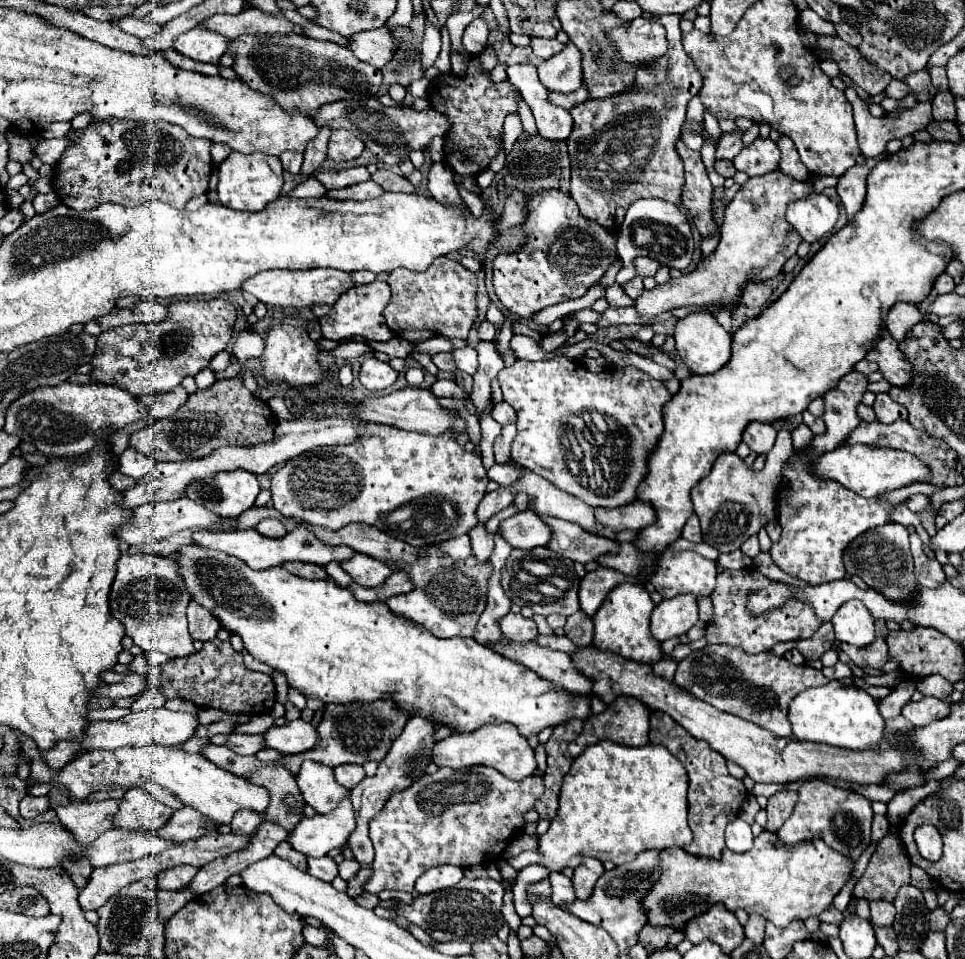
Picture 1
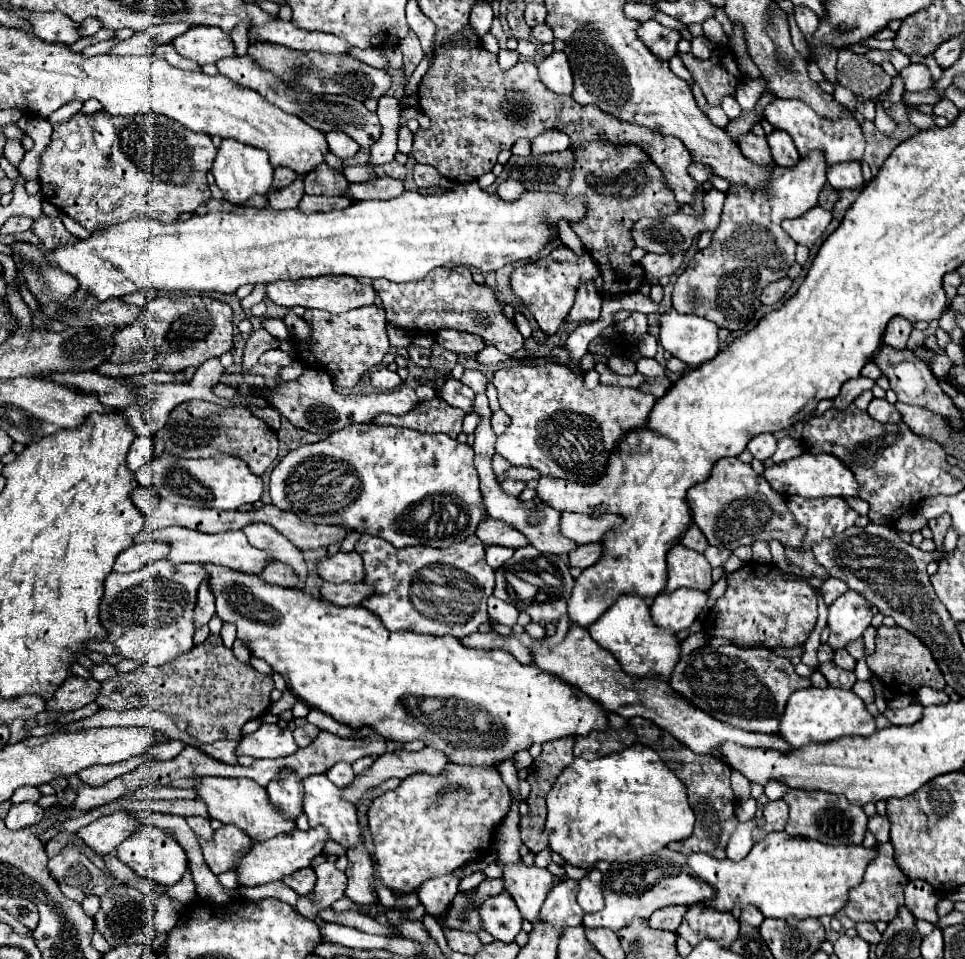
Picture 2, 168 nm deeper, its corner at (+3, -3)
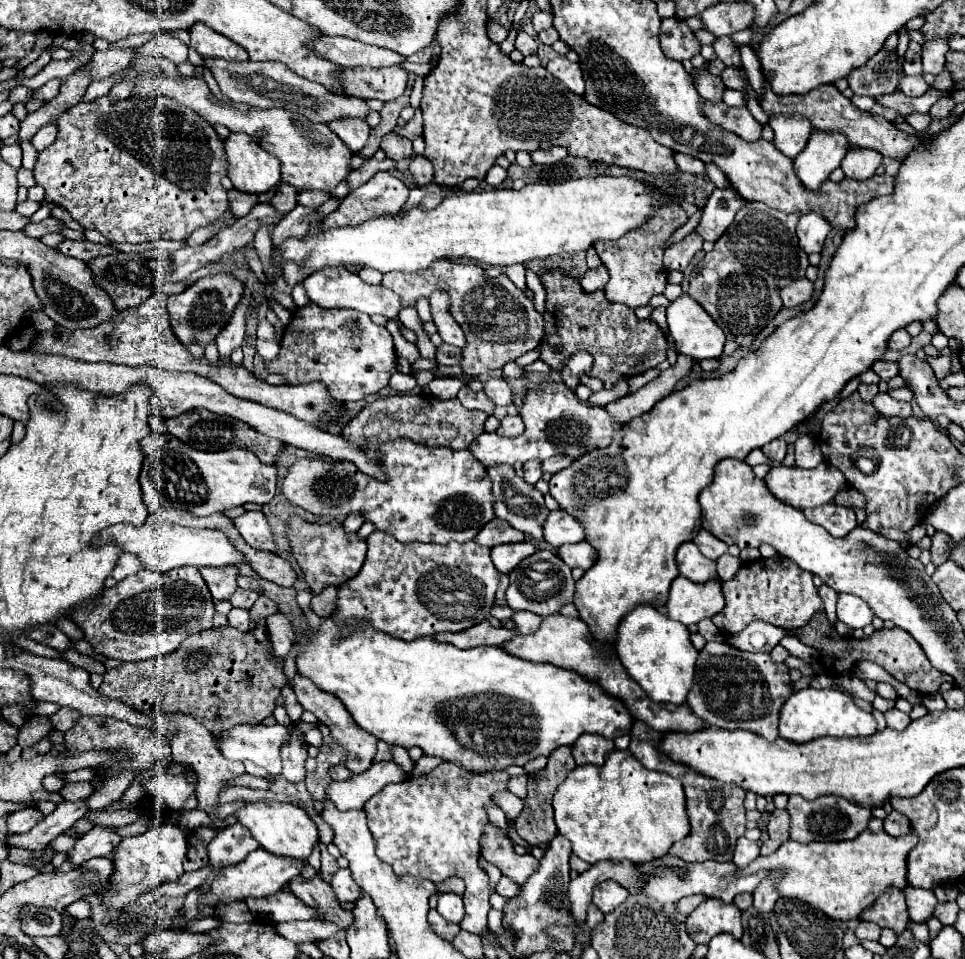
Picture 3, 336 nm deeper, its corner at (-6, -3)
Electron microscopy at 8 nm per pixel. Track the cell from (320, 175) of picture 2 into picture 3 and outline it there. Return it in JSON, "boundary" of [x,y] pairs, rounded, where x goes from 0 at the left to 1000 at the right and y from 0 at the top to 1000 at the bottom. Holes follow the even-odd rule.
{"boundary":[[[315,198],[315,200],[311,200],[309,211],[315,213],[315,215],[327,215],[330,217],[340,206],[342,206],[342,202],[340,200],[334,200],[334,198]]]}

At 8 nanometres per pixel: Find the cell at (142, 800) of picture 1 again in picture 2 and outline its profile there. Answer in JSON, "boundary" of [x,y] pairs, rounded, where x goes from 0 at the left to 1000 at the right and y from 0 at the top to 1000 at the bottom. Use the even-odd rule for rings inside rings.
{"boundary":[[[119,847],[113,851],[107,851],[92,861],[86,861],[80,872],[101,891],[115,891],[119,884],[136,870],[140,863],[144,863],[144,855],[138,847]]]}

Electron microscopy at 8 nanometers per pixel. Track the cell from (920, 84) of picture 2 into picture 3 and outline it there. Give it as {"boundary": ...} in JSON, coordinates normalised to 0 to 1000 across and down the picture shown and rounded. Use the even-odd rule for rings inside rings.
{"boundary":[[[951,77],[951,79],[937,79],[937,81],[933,83],[933,94],[935,94],[939,100],[943,100],[943,102],[949,102],[949,100],[960,98],[962,92],[964,92],[964,90],[960,88],[960,83],[958,83],[955,77]]]}

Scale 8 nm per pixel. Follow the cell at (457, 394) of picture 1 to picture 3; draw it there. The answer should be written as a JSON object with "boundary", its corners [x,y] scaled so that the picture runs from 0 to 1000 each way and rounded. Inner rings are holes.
{"boundary":[[[485,403],[477,405],[475,417],[477,417],[479,423],[485,425],[485,428],[499,428],[499,430],[504,430],[504,432],[510,432],[510,428],[512,428],[510,417],[506,417],[506,415],[502,413],[502,409],[489,409]]]}

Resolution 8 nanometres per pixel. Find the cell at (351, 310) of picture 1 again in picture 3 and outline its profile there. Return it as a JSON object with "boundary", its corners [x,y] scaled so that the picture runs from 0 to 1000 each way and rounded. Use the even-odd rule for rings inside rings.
{"boundary":[[[321,315],[305,325],[301,338],[294,342],[290,363],[290,371],[276,377],[278,388],[294,390],[298,400],[332,396],[354,421],[392,409],[402,403],[404,392],[410,388],[406,348],[369,323],[336,323]]]}

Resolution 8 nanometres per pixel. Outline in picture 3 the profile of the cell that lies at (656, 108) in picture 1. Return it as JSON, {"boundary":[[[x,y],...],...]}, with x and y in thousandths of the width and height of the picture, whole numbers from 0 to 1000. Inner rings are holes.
{"boundary":[[[682,202],[676,215],[676,225],[661,238],[649,242],[640,250],[618,250],[616,259],[622,267],[624,275],[632,284],[632,294],[628,296],[626,304],[632,315],[642,315],[653,321],[669,319],[678,307],[686,307],[690,298],[692,284],[686,277],[686,263],[690,259],[690,250],[696,246],[696,242],[711,234],[713,225],[703,209],[696,209],[696,204]]]}

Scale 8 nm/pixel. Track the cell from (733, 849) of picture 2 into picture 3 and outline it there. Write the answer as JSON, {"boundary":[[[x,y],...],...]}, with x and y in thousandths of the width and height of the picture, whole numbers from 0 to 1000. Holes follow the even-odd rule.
{"boundary":[[[771,872],[765,876],[763,884],[761,884],[761,901],[765,905],[771,905],[775,903],[779,897],[783,897],[788,893],[788,882],[783,878],[777,878],[773,876]]]}

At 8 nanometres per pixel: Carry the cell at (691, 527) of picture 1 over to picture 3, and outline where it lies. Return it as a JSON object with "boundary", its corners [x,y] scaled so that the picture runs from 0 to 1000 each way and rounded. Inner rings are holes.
{"boundary":[[[725,553],[719,561],[719,567],[725,571],[725,576],[738,584],[744,584],[752,574],[754,574],[754,567],[750,567],[748,563],[744,563],[742,559],[738,559],[734,553]]]}

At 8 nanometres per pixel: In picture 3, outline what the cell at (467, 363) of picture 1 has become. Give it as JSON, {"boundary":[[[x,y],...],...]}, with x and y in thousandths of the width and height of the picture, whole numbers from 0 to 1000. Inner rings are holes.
{"boundary":[[[508,394],[502,398],[502,411],[516,423],[524,423],[531,419],[531,407],[524,396]]]}

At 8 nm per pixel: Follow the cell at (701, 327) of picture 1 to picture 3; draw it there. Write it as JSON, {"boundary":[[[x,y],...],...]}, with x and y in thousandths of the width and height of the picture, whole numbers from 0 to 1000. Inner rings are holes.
{"boundary":[[[707,307],[692,319],[692,342],[705,369],[719,375],[744,373],[752,350],[734,325],[715,309]]]}

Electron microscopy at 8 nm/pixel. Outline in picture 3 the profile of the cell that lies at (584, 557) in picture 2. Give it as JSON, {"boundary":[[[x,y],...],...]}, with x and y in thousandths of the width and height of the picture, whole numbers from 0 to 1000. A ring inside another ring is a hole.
{"boundary":[[[601,565],[601,567],[587,567],[578,571],[578,580],[591,590],[591,592],[603,592],[609,594],[618,586],[618,574],[611,565]]]}

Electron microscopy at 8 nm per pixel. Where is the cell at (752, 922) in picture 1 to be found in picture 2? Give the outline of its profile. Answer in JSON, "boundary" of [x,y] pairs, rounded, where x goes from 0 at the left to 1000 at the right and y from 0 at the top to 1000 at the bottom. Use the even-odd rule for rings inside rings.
{"boundary":[[[776,943],[774,947],[770,947],[770,951],[768,951],[768,959],[776,961],[780,968],[787,968],[789,961],[791,961],[791,957],[793,955],[787,951],[787,947],[780,947],[780,943]]]}

